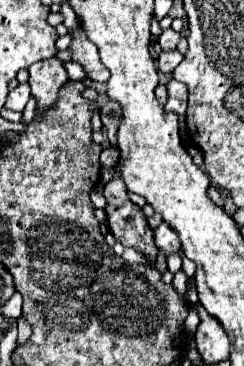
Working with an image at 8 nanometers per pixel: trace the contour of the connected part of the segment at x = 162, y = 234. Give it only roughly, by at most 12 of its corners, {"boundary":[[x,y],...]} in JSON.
{"boundary":[[166,223],[154,229],[154,245],[164,257],[180,251],[178,235]]}

